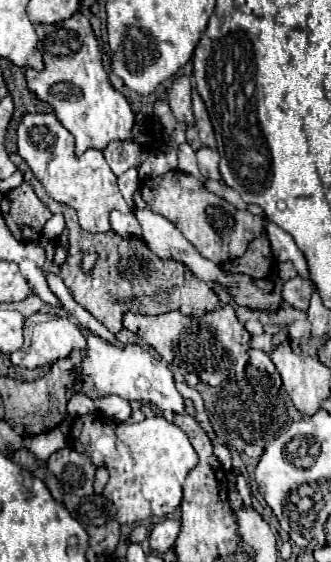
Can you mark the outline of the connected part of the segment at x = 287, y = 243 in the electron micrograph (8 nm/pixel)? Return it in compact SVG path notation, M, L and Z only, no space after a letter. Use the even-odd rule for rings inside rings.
M264 217L264 229L270 237L270 245L274 247L274 255L278 261L292 261L294 267L296 267L296 273L302 277L302 279L308 279L308 265L306 265L306 259L304 255L298 251L294 239L282 231L276 223L272 223L268 217Z

